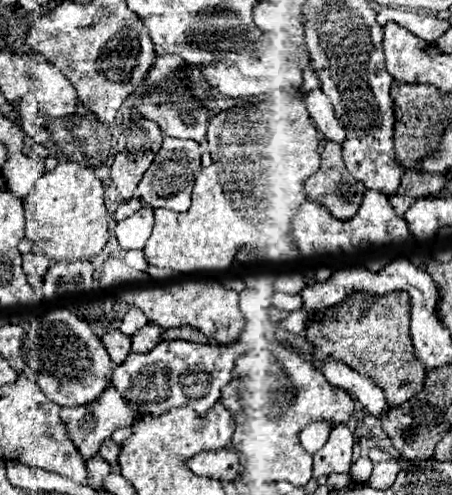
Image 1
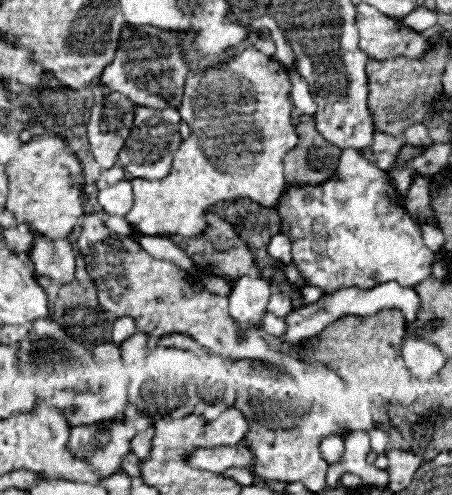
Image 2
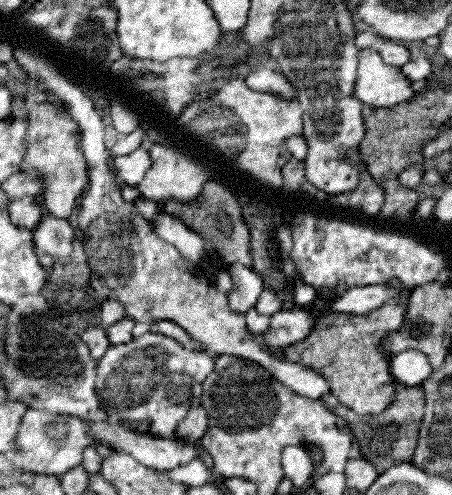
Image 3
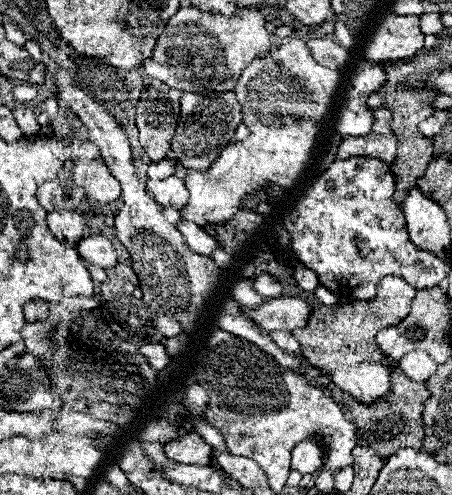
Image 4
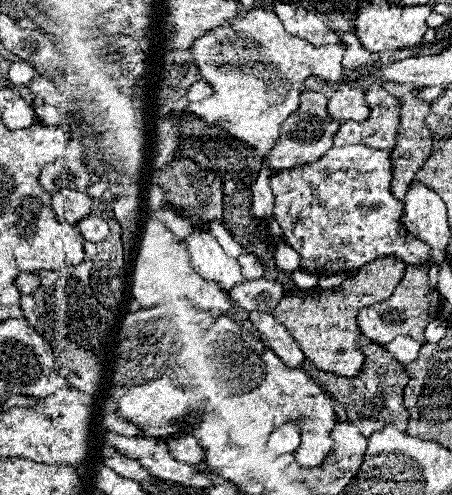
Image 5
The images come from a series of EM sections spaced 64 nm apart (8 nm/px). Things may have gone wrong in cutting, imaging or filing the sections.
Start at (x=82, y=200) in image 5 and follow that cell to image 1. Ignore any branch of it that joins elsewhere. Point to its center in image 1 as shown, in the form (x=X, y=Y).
(x=35, y=265)

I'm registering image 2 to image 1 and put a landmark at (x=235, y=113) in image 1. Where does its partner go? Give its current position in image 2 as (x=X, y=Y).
(x=210, y=80)

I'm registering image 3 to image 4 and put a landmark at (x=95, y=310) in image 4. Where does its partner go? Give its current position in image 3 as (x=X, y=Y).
(x=42, y=301)

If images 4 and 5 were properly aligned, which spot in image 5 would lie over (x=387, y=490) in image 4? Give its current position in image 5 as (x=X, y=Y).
(x=372, y=471)

